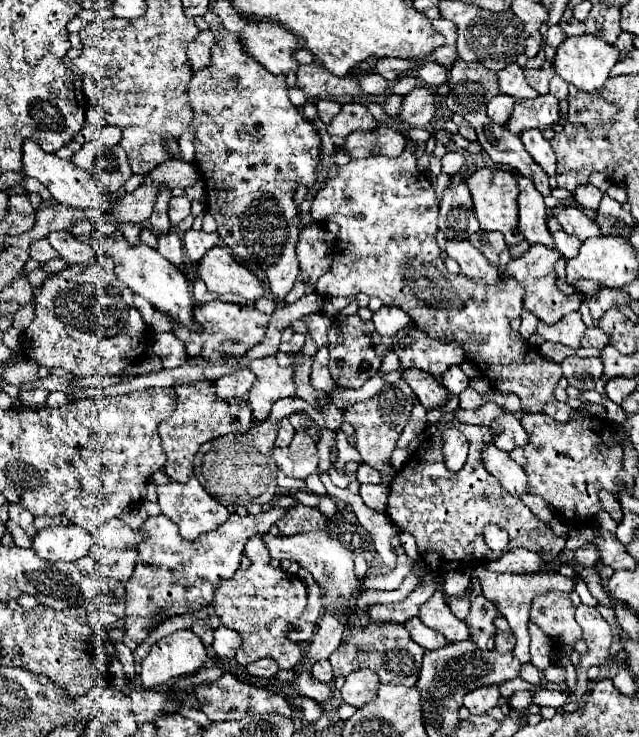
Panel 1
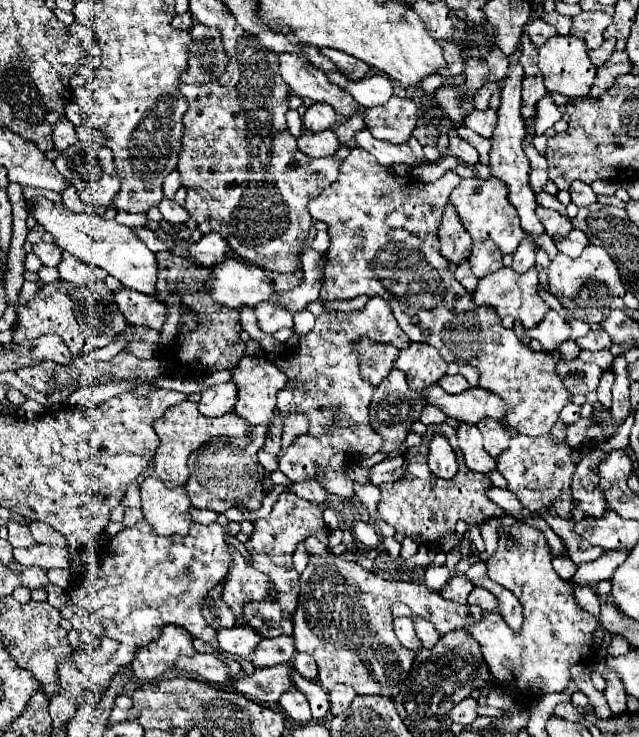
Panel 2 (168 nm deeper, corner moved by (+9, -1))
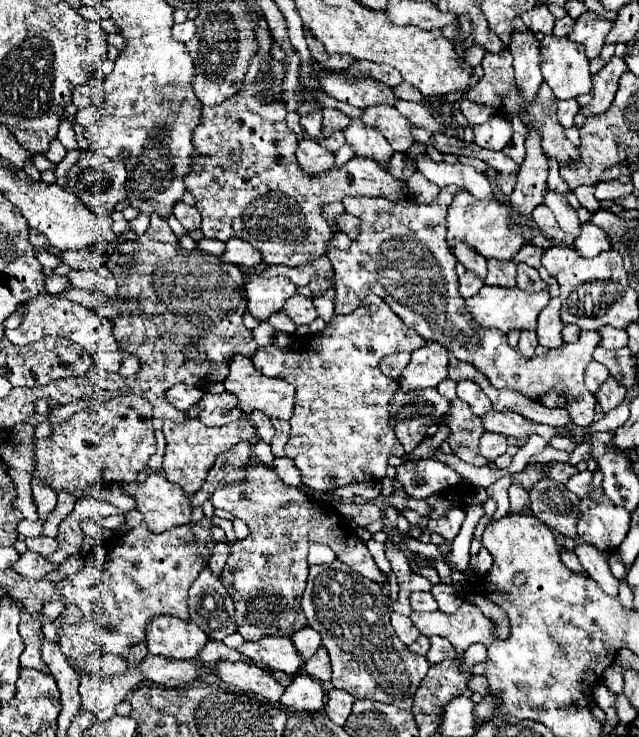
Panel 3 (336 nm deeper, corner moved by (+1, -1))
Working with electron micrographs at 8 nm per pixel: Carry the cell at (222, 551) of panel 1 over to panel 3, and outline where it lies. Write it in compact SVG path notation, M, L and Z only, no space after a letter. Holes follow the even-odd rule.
M204 517L196 525L174 527L162 535L154 535L148 531L144 523L130 529L126 535L120 535L114 545L102 541L98 545L100 551L92 551L84 557L84 567L58 583L60 597L64 609L76 605L84 619L90 619L92 625L110 627L110 623L126 623L122 631L102 631L100 635L92 635L92 625L62 625L58 629L60 649L68 659L74 659L82 653L118 653L128 655L130 647L146 639L146 621L154 615L166 613L176 615L180 619L188 619L188 589L196 581L200 569L208 565L214 541L210 537L210 519ZM126 539L126 543L122 543ZM196 539L206 539L206 543L198 543ZM206 549L206 551L204 551ZM68 603L68 604L67 604ZM102 621L102 623L98 623Z

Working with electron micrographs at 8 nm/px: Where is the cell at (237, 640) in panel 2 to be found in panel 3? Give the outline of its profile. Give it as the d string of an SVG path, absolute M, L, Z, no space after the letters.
M270 635L256 643L244 643L240 651L250 655L250 659L254 659L258 665L268 665L288 675L296 675L304 665L304 659L298 655L290 637Z

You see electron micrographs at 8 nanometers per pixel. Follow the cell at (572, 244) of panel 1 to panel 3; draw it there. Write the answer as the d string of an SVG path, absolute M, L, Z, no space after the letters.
M586 223L586 225L582 225L580 237L576 239L574 247L582 257L594 257L602 251L612 249L612 243L610 243L610 237L598 225Z

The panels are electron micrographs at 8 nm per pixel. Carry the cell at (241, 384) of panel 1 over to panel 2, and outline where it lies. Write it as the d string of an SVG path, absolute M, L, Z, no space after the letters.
M232 381L220 383L220 385L212 385L212 387L208 387L202 393L198 409L206 417L220 417L220 415L224 415L224 413L234 409L236 395L238 395L238 391L236 391Z

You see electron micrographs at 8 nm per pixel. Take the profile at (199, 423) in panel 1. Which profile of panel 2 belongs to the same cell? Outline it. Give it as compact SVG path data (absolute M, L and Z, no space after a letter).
M184 401L184 403L178 403L174 407L170 407L160 419L154 421L154 431L158 433L160 437L160 445L154 453L154 469L156 469L156 475L158 479L174 489L174 487L180 487L186 483L188 479L188 455L198 449L202 443L206 443L210 437L220 437L220 435L226 435L226 437L244 437L248 433L248 423L234 415L234 413L226 413L226 415L220 415L220 417L204 417L200 411L198 411L198 403L194 401Z

